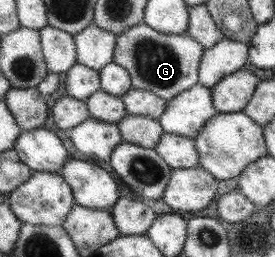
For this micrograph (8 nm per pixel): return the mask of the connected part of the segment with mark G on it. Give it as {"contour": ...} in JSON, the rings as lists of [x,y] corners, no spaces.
{"contour":[[[146,23],[118,35],[114,63],[131,73],[134,88],[155,92],[167,101],[199,83],[199,67],[205,48],[188,34],[158,32]]]}

